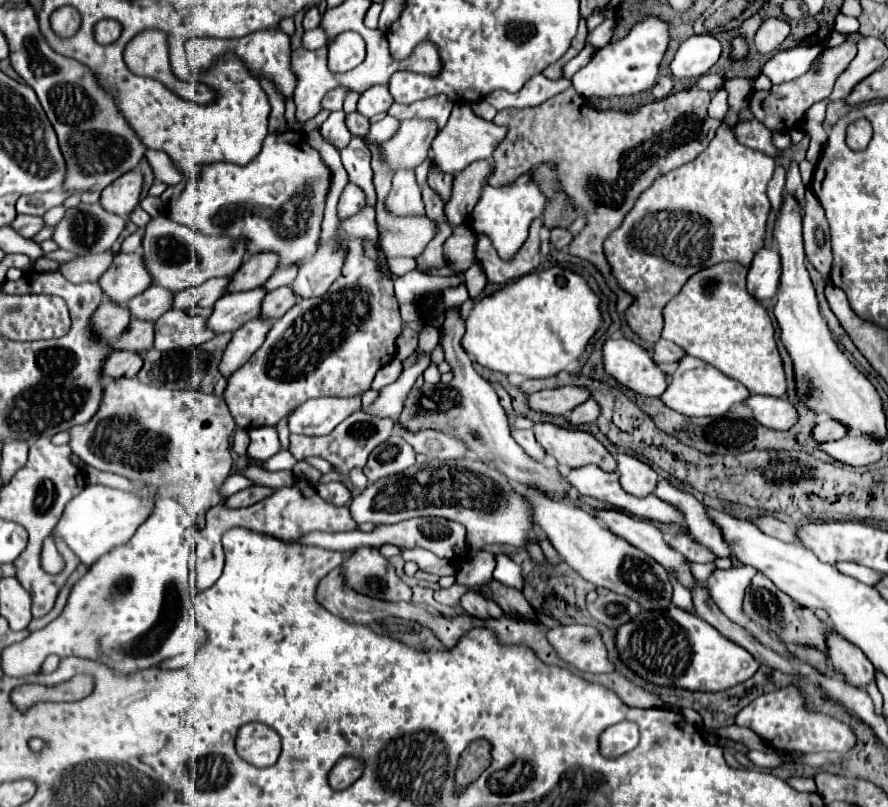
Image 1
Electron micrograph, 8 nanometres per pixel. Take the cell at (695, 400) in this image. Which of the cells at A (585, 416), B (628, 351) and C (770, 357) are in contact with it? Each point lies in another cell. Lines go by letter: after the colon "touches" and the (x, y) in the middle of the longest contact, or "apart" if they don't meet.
A: apart
B: touches (666, 387)
C: touches (720, 371)

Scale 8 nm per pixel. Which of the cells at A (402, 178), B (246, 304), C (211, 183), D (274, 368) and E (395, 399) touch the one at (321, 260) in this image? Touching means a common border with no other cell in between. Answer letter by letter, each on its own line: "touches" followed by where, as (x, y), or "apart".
A: apart
B: apart
C: touches (312, 255)
D: touches (329, 286)
E: apart

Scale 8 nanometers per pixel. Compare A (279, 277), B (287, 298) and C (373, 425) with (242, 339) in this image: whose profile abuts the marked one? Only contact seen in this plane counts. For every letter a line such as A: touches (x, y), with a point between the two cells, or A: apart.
A: apart
B: touches (266, 317)
C: apart

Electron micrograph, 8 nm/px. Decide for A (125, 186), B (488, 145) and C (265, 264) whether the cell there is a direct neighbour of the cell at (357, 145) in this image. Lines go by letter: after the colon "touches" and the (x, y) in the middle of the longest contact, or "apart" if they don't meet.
A: apart
B: apart
C: apart

